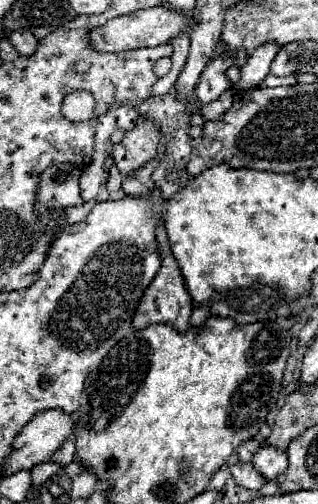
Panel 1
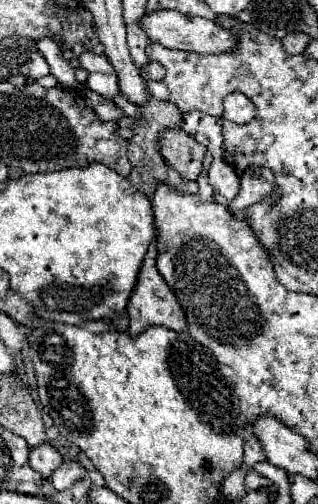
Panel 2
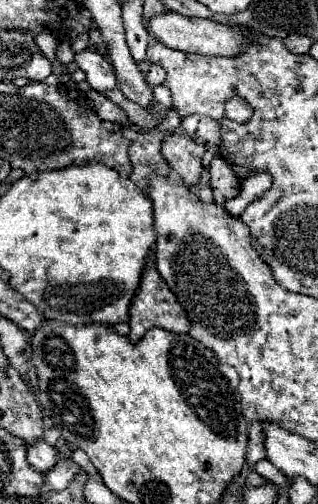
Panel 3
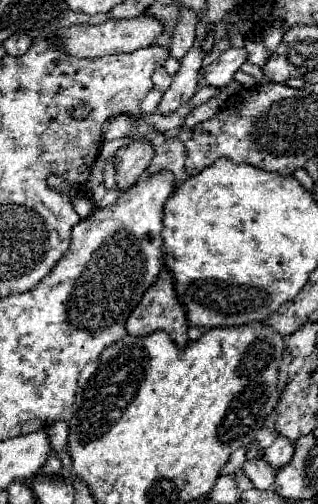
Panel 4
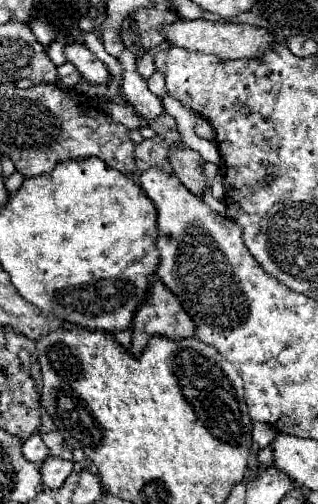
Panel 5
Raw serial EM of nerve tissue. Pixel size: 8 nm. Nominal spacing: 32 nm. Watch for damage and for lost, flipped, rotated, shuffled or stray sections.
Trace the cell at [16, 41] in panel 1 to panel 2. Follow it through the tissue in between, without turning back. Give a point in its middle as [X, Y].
[295, 44]

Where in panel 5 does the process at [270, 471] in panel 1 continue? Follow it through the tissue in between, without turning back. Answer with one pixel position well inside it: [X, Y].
[34, 450]

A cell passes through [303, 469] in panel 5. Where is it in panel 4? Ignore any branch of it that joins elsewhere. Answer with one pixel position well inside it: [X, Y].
[14, 460]

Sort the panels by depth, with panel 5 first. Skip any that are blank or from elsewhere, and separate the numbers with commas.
5, 4, 3, 2, 1

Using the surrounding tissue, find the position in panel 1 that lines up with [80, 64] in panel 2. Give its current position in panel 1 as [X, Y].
[237, 64]

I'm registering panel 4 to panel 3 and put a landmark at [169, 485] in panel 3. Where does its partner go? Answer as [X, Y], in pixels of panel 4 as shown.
[148, 485]

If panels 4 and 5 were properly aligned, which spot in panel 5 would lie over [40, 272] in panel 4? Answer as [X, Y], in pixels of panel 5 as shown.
[277, 272]

